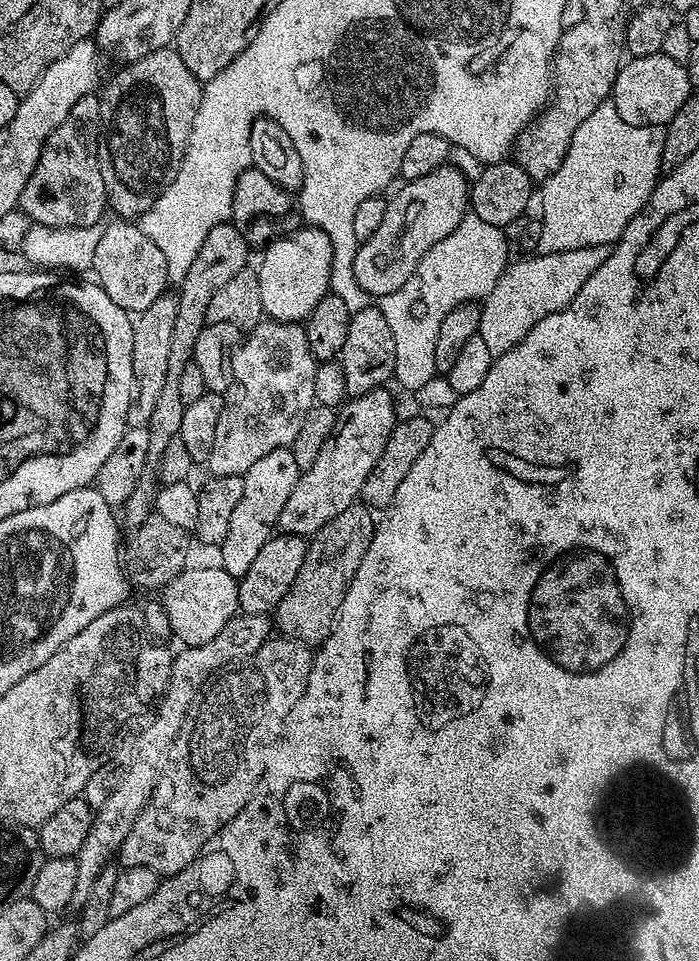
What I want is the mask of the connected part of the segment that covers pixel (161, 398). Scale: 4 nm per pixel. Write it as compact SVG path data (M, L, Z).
M225 222L214 226L210 234L206 234L206 242L202 242L202 250L198 250L198 258L190 262L190 270L186 270L186 278L179 281L178 295L178 314L174 321L174 331L170 342L170 359L166 366L166 382L162 386L162 391L158 393L158 399L154 410L150 414L150 422L147 430L150 434L150 446L148 447L148 468L159 469L160 459L166 446L174 442L182 430L182 414L184 413L184 403L180 396L180 375L186 366L192 363L194 354L194 342L198 342L198 334L202 334L204 325L208 323L206 310L210 306L214 294L218 294L218 289L226 286L234 274L238 274L243 268L249 267L248 252L250 246L246 238L237 230L235 224Z

